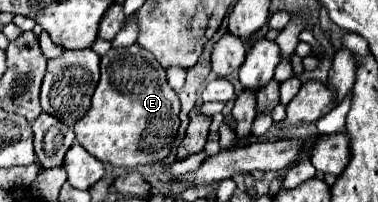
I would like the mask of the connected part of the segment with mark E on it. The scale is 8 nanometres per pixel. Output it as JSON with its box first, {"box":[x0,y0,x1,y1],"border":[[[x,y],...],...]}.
{"box":[74,44,180,168],"border":[[[132,44],[130,48],[110,48],[100,60],[100,72],[102,76],[92,96],[92,106],[86,116],[80,118],[74,126],[78,144],[100,162],[122,168],[136,168],[142,164],[154,164],[164,160],[170,154],[172,142],[180,126],[180,102],[176,92],[168,86],[166,70],[156,62],[156,58],[148,50],[138,44]]]}

